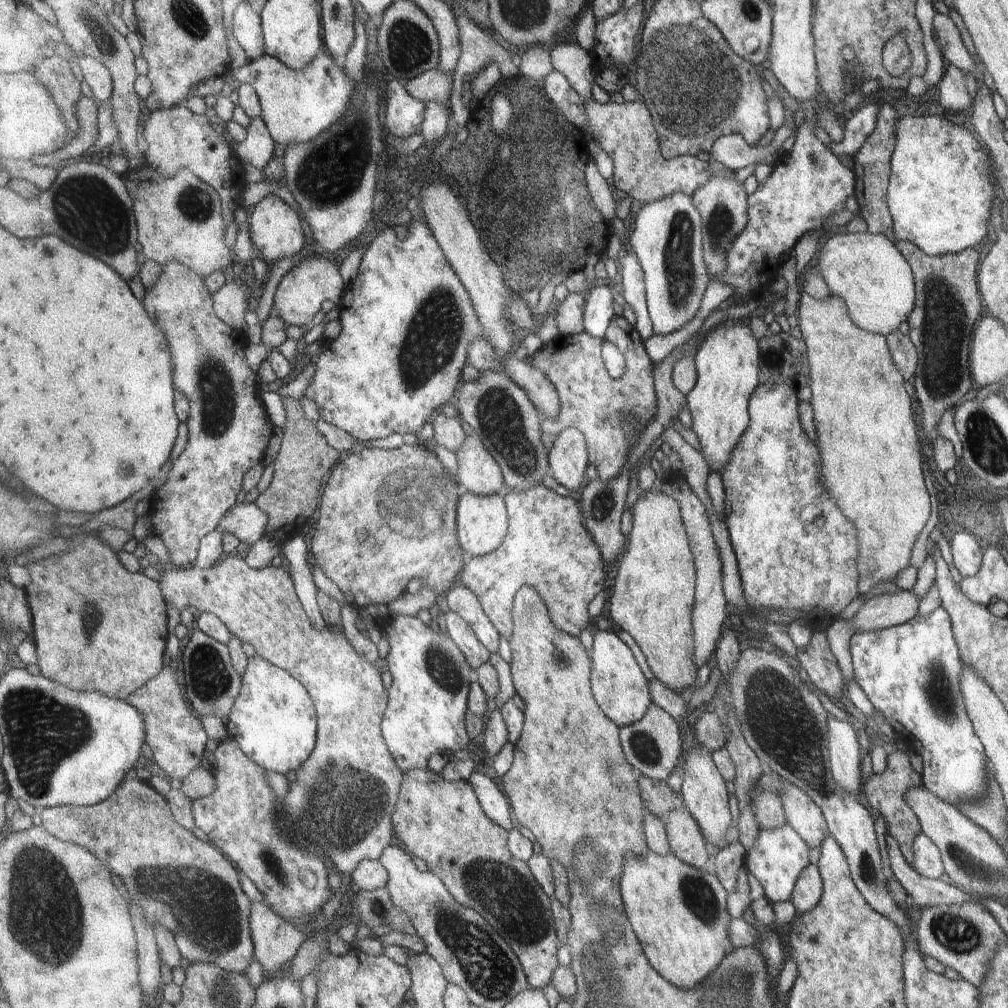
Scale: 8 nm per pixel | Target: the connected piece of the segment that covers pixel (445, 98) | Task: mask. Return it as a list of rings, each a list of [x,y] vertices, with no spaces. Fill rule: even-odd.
[[[438,69],[428,71],[405,82],[405,88],[418,100],[450,103],[450,96],[454,90],[454,78],[452,76],[453,74],[447,75]]]

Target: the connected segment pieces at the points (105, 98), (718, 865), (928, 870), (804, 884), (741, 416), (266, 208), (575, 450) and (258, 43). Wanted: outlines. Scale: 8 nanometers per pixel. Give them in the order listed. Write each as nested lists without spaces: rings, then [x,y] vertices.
[[[80,57],[80,66],[96,99],[101,104],[110,104],[115,94],[115,76],[112,71],[94,57]]]
[[[733,840],[732,844],[714,853],[713,870],[729,893],[736,888],[738,871],[742,867],[746,852],[741,843]]]
[[[919,837],[913,842],[913,868],[929,879],[939,879],[945,870],[939,848],[928,838]]]
[[[809,863],[800,873],[791,896],[797,912],[810,912],[821,899],[823,882],[817,865]]]
[[[745,319],[724,321],[705,336],[694,352],[694,360],[697,368],[697,383],[689,396],[692,430],[698,436],[701,444],[700,452],[707,460],[710,470],[720,472],[730,462],[732,452],[749,423],[749,400],[760,383],[758,340]]]
[[[267,196],[261,203],[255,206],[251,216],[251,235],[258,248],[259,255],[269,262],[298,256],[306,248],[306,236],[304,236],[304,224],[300,220],[298,212],[281,196]]]
[[[578,427],[562,431],[550,449],[550,460],[558,482],[570,490],[588,486],[591,450],[587,436]]]
[[[244,1],[235,14],[235,34],[239,44],[244,48],[250,60],[256,60],[266,55],[266,39],[263,27],[263,16],[252,6],[250,1]]]

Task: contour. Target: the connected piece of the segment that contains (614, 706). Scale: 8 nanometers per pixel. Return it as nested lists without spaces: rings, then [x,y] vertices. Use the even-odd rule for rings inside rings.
[[[594,630],[594,648],[591,657],[595,664],[593,668],[593,691],[604,712],[607,712],[607,715],[621,727],[632,726],[640,722],[651,710],[655,700],[651,693],[651,684],[646,678],[644,670],[640,668],[636,656],[634,656],[633,648],[616,632],[600,630],[596,632]]]

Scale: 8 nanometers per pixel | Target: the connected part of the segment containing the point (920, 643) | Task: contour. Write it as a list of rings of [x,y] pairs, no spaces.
[[[941,606],[934,612],[928,613],[928,616],[916,615],[912,620],[905,622],[901,625],[888,627],[885,629],[878,629],[873,631],[856,631],[851,638],[850,646],[851,659],[853,662],[853,671],[855,681],[862,687],[862,690],[866,693],[868,700],[872,703],[872,706],[876,711],[882,713],[888,720],[891,720],[896,727],[899,728],[903,737],[916,746],[918,751],[922,753],[923,770],[921,777],[923,780],[923,786],[926,787],[934,796],[940,797],[944,802],[958,807],[959,805],[965,805],[966,803],[976,803],[977,801],[985,801],[989,794],[989,760],[985,753],[983,744],[980,742],[978,736],[976,736],[972,723],[968,718],[964,699],[960,690],[960,675],[963,671],[963,666],[960,665],[959,648],[957,647],[953,628],[951,625],[951,618],[948,613]]]

